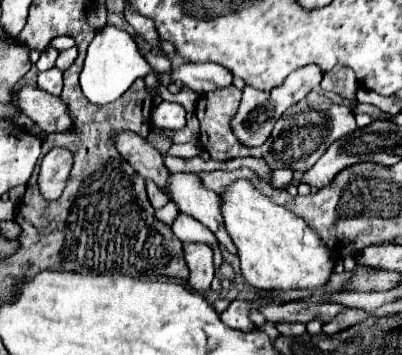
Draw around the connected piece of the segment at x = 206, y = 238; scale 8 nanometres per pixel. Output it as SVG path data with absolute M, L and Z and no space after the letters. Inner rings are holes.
M179 213L177 219L173 221L171 229L173 229L173 233L175 233L181 241L203 241L203 243L211 246L214 253L213 262L215 270L222 264L223 258L218 240L215 239L215 235L213 235L209 229L205 229L199 221L195 221L193 217L189 217L189 215L185 215L185 213Z

